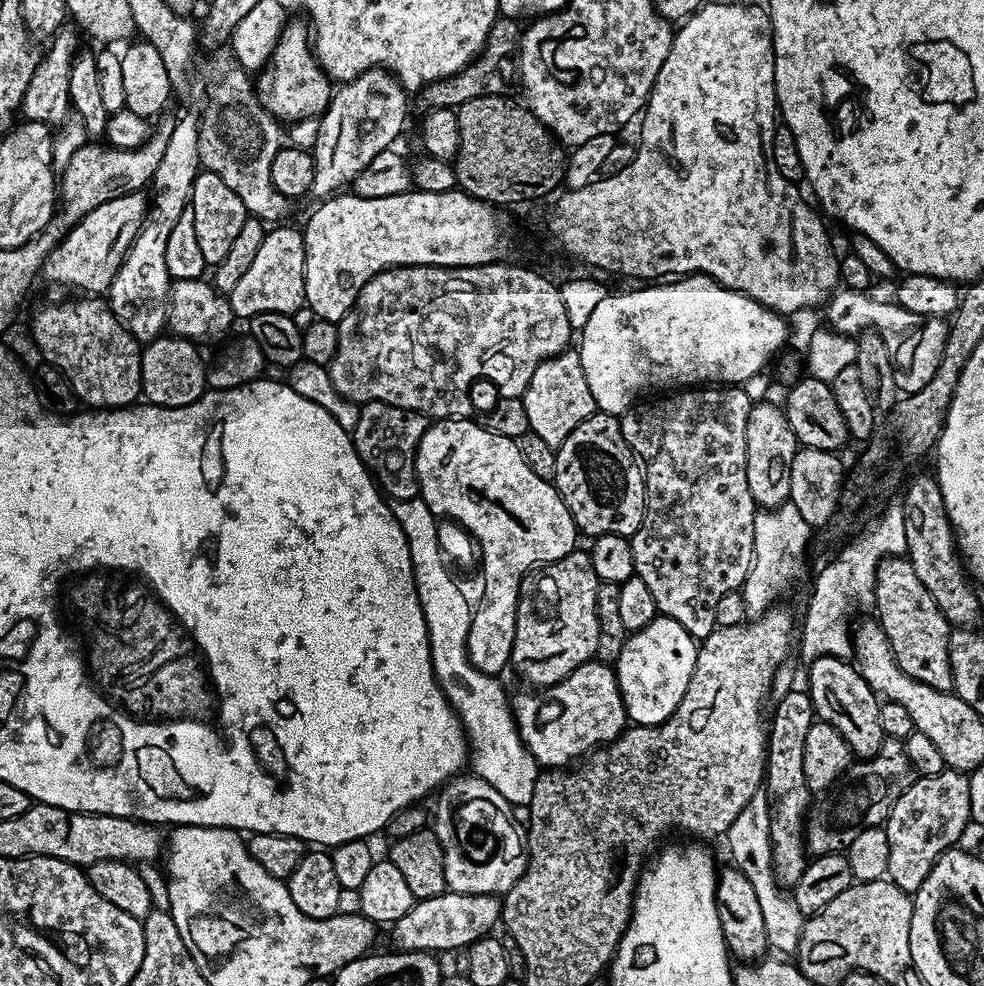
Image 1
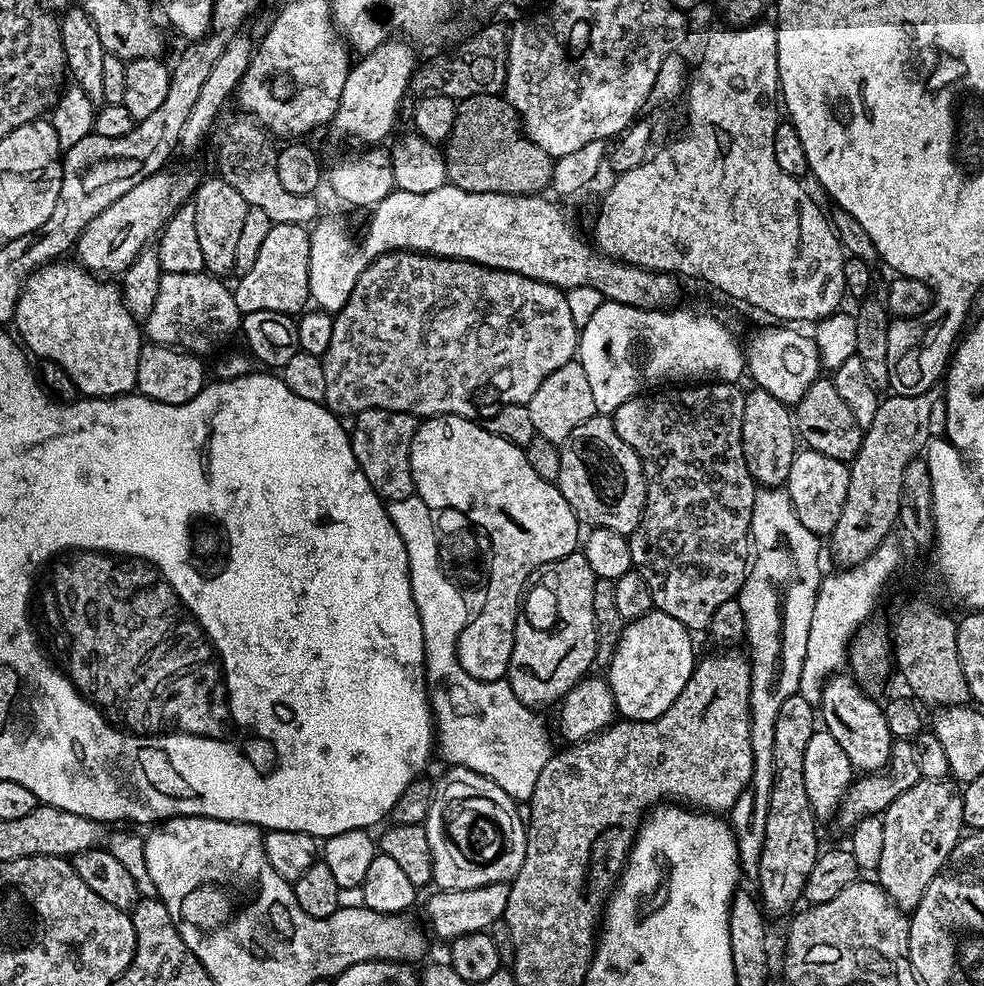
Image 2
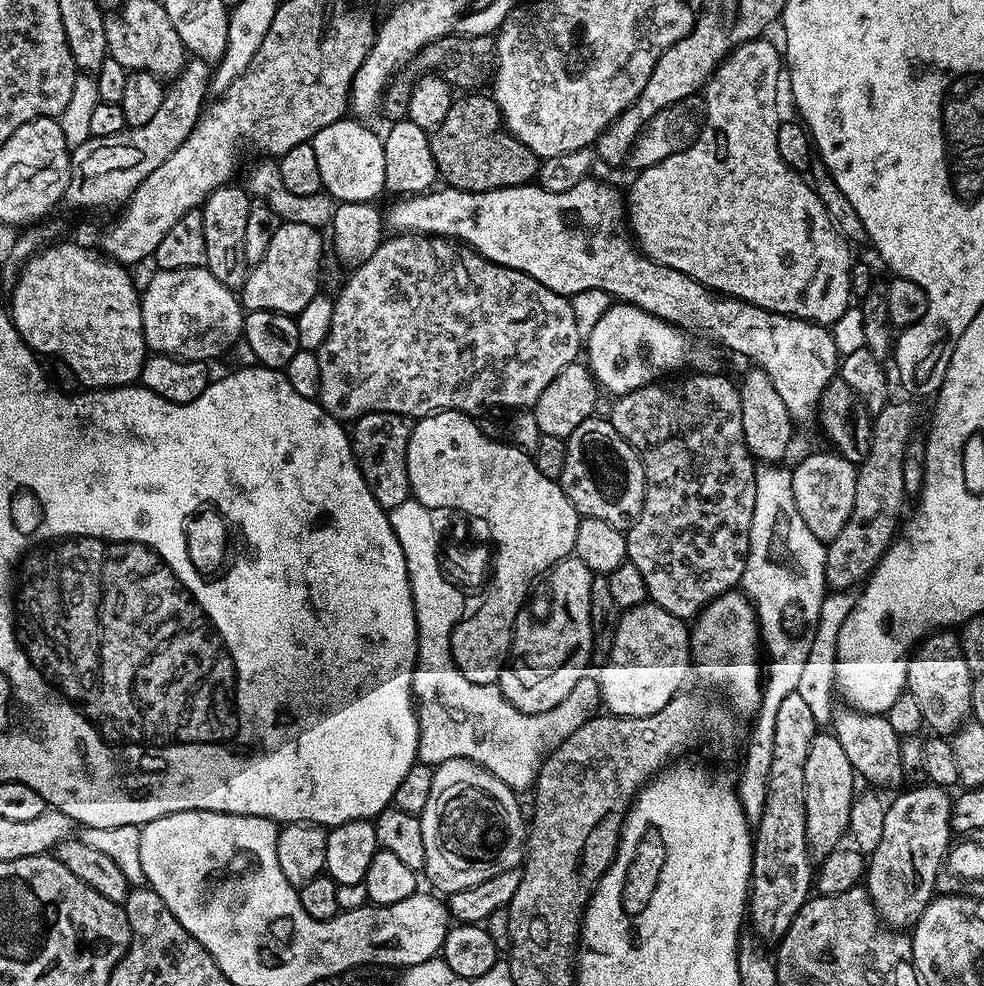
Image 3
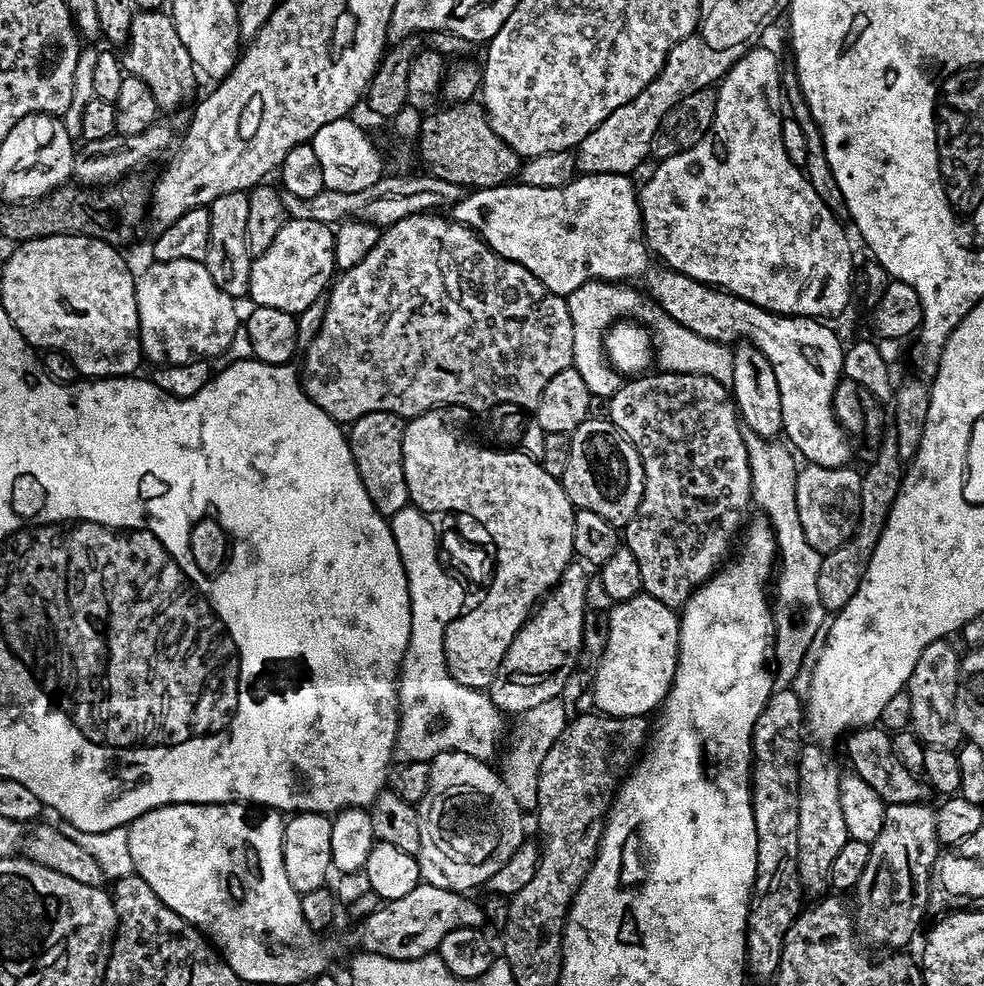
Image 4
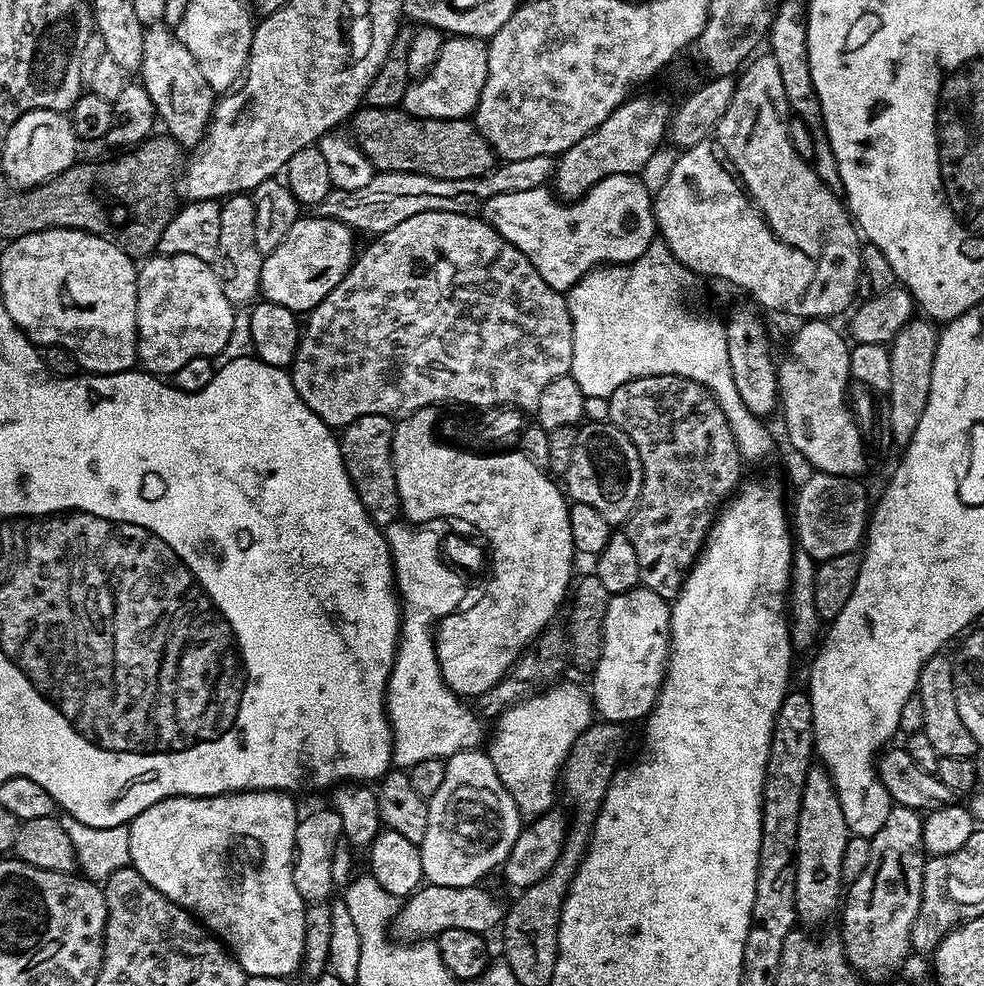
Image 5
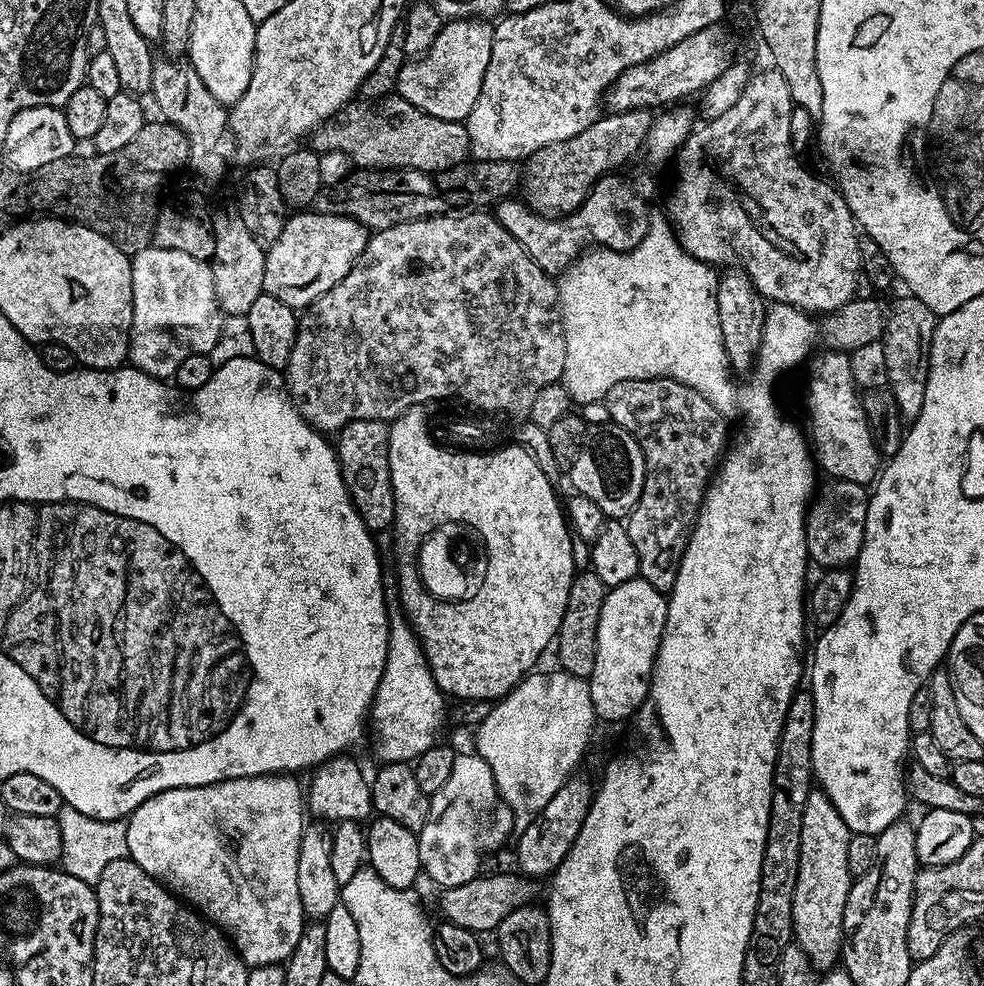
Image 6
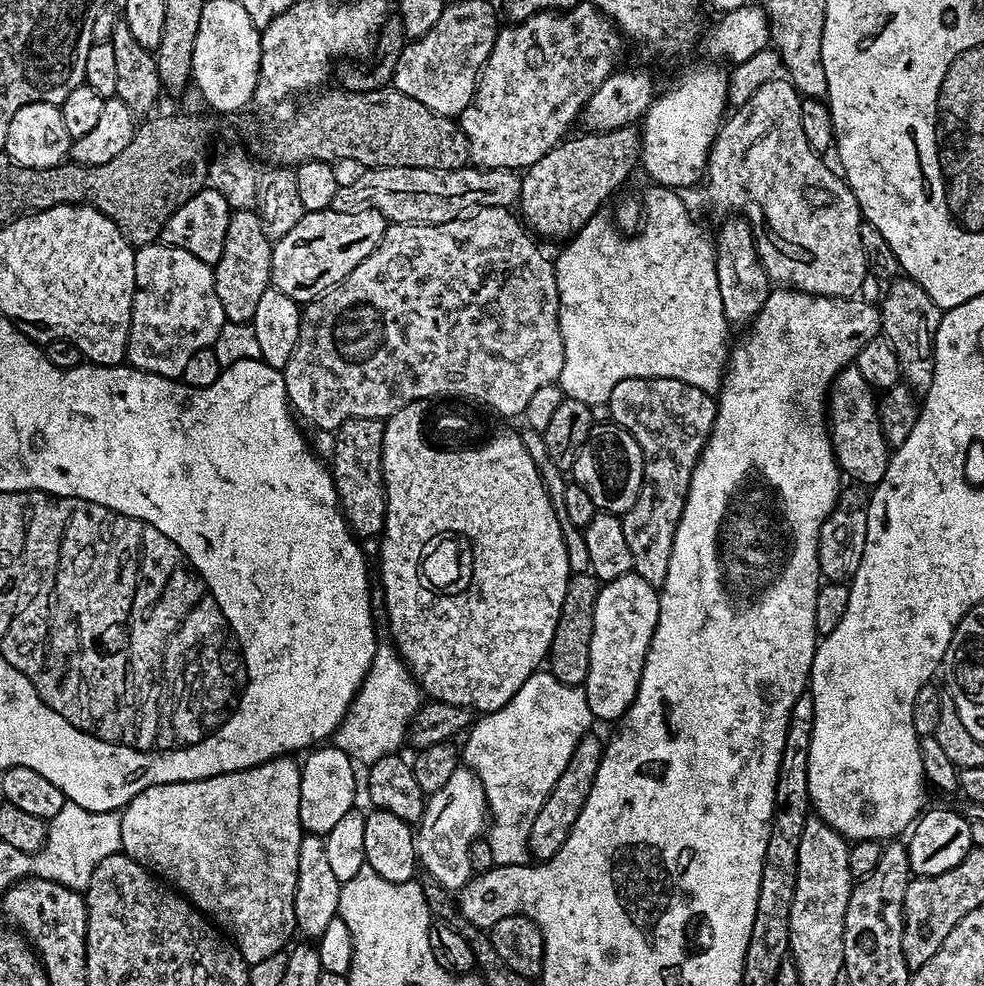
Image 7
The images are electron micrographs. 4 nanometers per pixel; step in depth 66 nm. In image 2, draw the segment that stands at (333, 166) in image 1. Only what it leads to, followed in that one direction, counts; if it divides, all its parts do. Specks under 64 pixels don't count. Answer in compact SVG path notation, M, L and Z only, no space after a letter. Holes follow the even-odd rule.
M404 42L380 44L372 52L363 53L360 61L353 63L348 70L346 86L342 86L342 98L338 102L334 128L344 136L357 140L360 146L376 146L392 132L400 103L408 92L408 81L416 62L412 58L409 45Z

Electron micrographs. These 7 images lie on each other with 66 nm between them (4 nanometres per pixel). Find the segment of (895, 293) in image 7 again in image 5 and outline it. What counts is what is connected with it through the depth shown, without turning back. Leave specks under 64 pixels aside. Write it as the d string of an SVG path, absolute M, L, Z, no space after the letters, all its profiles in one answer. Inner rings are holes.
M915 317L906 324L889 345L890 352L890 386L887 390L888 417L893 443L900 448L907 447L918 421L926 408L929 397L930 379L933 373L933 360L937 346L937 329L923 317Z

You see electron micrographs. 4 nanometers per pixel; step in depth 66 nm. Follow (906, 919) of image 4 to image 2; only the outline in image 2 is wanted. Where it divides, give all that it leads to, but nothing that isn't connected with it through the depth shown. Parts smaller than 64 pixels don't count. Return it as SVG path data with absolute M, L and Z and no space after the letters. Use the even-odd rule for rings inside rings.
M922 778L906 794L898 794L882 813L882 858L878 858L874 876L884 893L906 914L915 912L922 894L926 894L926 886L945 871L944 863L949 863L957 842L962 839L966 828L962 818L963 797L961 785L955 779Z

